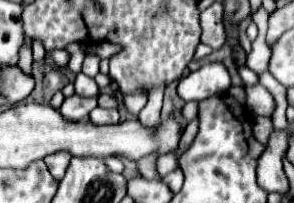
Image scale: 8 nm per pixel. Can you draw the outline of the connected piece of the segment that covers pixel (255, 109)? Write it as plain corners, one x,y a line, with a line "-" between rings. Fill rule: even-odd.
263,85
249,87
247,89
247,111
251,115
271,117
273,111
275,111
275,99
273,99
273,95

